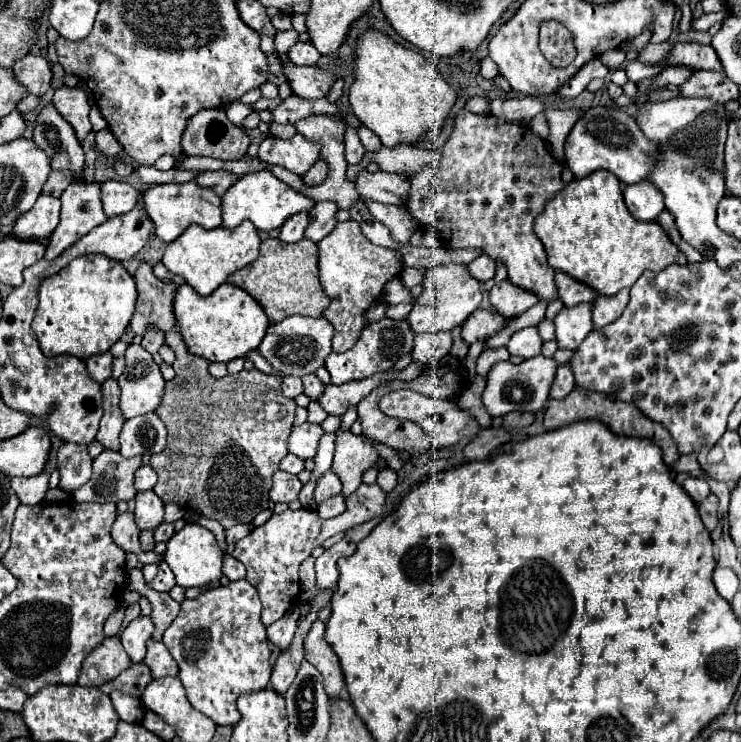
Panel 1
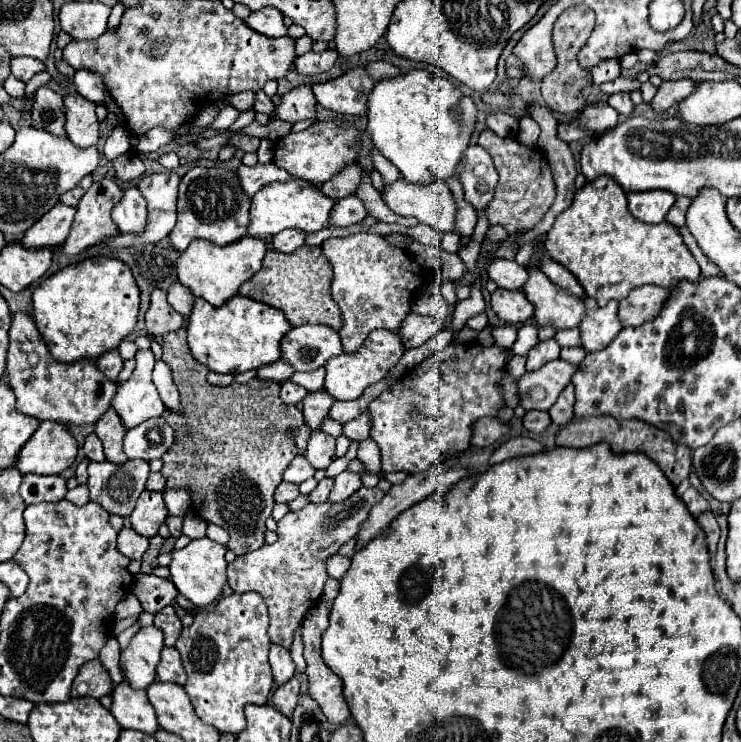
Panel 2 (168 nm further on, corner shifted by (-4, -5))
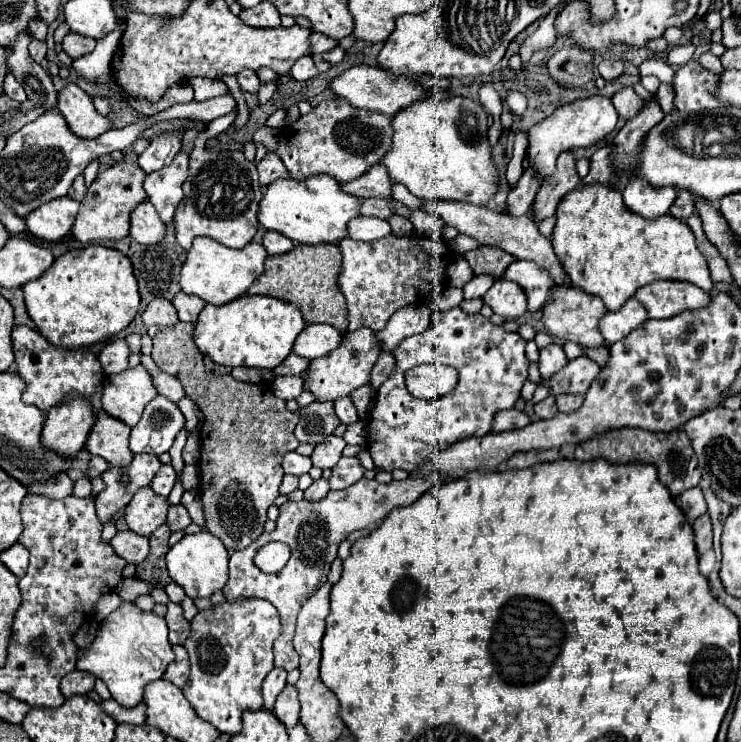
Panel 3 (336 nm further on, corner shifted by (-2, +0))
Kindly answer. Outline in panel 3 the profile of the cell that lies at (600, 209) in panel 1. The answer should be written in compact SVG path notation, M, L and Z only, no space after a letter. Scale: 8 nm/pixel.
M581 184L573 192L565 194L565 198L557 206L557 222L553 228L553 250L559 256L571 286L577 286L589 294L599 296L607 310L619 310L625 300L629 300L637 288L655 282L655 280L681 280L691 282L705 292L713 288L713 282L709 278L709 268L705 266L705 258L701 258L701 252L695 246L693 232L683 220L677 220L669 214L659 218L641 218L627 210L621 198L619 188L609 188L605 184Z

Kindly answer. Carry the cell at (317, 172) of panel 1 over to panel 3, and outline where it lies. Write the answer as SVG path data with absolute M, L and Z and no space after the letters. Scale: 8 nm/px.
M375 164L359 178L341 184L341 190L355 198L369 198L369 196L389 198L391 196L391 178L389 178L389 172L385 170L385 166Z

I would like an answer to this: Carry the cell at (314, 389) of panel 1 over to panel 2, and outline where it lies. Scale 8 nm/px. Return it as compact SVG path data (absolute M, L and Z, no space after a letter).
M317 391L311 393L303 399L303 417L305 417L305 425L309 427L309 431L319 431L323 419L327 417L329 409L331 409L331 397L325 391Z

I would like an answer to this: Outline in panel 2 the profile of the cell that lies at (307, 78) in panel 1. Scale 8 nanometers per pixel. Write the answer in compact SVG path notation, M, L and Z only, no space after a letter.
M355 67L337 79L313 85L313 95L317 103L335 113L367 115L367 99L373 87L375 81L365 67Z

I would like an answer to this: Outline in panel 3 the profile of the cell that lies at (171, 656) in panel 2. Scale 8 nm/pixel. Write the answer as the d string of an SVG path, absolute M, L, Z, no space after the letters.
M173 646L173 654L175 654L175 660L167 666L163 678L173 682L175 686L183 688L187 682L187 676L189 676L189 656L183 646Z

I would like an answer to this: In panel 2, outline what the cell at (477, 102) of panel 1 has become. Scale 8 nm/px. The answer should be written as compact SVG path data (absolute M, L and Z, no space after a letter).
M493 111L489 113L489 129L495 131L499 137L515 137L519 131L519 121L503 111Z

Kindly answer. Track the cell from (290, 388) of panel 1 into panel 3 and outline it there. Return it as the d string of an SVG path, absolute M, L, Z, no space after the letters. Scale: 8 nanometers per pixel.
M279 376L273 380L273 392L277 398L295 400L303 390L303 380L299 376Z

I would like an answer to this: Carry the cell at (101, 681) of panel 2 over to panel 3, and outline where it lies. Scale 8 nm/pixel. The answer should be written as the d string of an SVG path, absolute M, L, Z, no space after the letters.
M73 670L69 672L63 682L61 682L61 692L65 698L71 698L75 694L87 694L95 688L95 676L89 674L89 672L83 672L83 670Z

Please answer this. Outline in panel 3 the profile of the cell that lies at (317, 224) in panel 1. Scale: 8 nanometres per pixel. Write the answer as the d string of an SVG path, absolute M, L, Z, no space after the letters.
M363 198L359 204L359 212L363 216L377 216L377 218L387 218L393 214L393 208L389 206L387 200L383 198Z

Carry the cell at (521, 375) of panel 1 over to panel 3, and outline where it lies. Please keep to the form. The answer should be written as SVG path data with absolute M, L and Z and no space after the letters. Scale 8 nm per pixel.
M579 356L569 360L555 376L543 380L541 384L545 384L551 390L551 396L585 394L585 390L597 376L597 370L599 366L593 360L589 360L587 356Z

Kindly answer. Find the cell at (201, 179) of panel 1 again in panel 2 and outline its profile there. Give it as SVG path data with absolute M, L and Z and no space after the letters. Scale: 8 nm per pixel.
M257 163L255 167L247 167L247 165L241 165L239 167L239 179L241 179L241 187L245 187L245 191L249 195L255 195L261 187L269 185L269 183L275 183L275 181L289 181L293 179L285 169L281 167L275 167L273 163Z

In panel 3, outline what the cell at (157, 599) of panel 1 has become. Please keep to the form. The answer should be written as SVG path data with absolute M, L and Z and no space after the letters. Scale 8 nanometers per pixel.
M167 602L165 620L167 620L167 626L169 626L169 642L171 644L183 644L189 636L189 622L183 618L181 606Z

